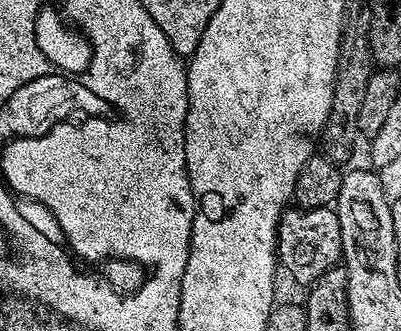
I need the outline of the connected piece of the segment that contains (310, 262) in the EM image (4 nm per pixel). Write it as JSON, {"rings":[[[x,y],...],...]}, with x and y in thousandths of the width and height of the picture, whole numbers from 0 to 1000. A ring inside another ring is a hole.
{"rings":[[[716,628],[693,677],[693,785],[701,810],[723,822],[733,849],[771,867],[808,831],[808,819],[835,810],[855,785],[853,689],[840,640],[830,628],[748,631]]]}

